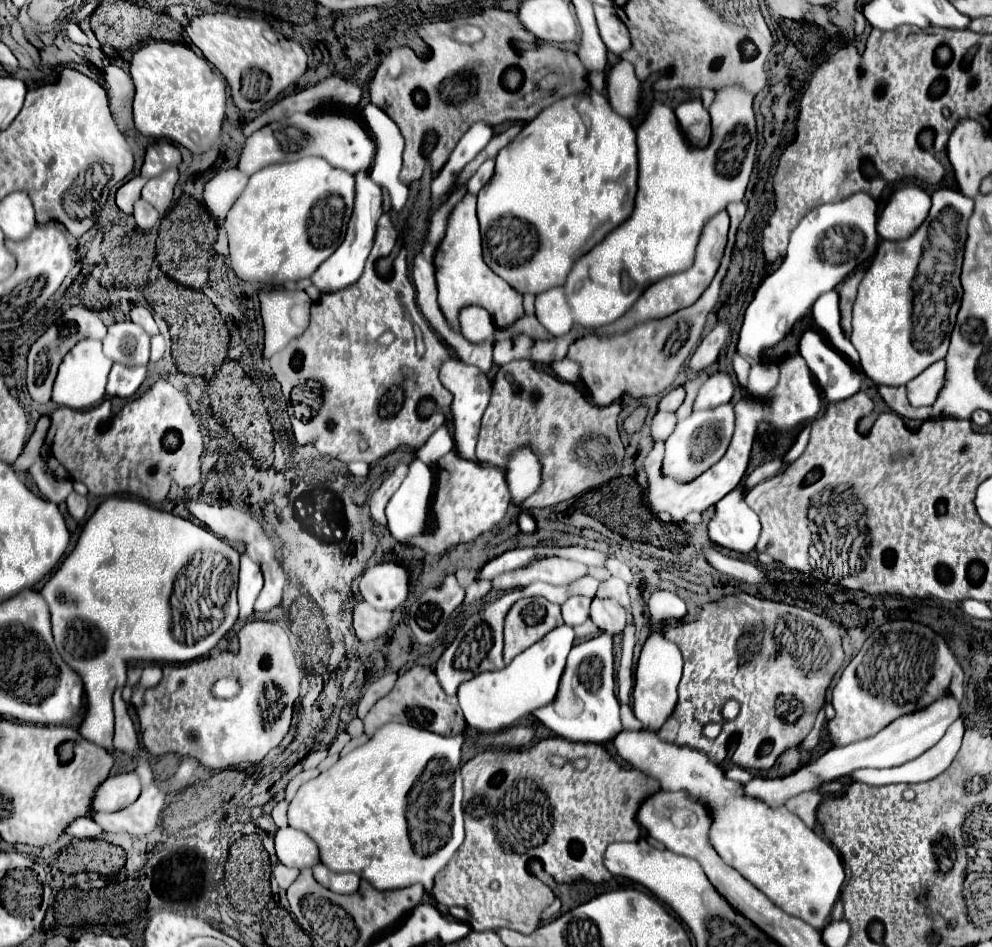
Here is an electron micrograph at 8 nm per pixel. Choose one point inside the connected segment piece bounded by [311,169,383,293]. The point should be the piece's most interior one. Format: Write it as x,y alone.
344,267

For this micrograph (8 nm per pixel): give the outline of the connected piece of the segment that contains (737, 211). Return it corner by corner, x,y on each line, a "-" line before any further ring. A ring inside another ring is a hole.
729,203
727,205
727,213
731,217
731,227
729,227
729,233
735,233
743,215
745,215
745,205
743,203

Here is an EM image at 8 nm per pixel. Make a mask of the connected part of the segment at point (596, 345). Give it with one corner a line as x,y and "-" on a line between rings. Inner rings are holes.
729,257
721,261
711,285
691,307
685,307
665,319
643,323
619,337
611,337
611,339
587,337
575,341
569,347
567,357
581,365
581,381
595,405
611,405
615,401
621,401
625,395
633,399
661,395
673,385
685,359
691,355
693,347
701,339
701,331
709,311
719,301
721,281
727,273
727,265
729,265

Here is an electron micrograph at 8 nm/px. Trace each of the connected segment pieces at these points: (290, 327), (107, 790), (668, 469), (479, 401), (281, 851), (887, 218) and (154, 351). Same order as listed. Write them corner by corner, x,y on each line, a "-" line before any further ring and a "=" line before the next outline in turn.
263,289
259,301
265,329
263,355
271,357
307,329
313,301
305,291
287,289
=
121,773
107,777
95,791
91,801
91,811
119,811
131,805
141,793
141,783
137,773
=
725,403
709,411
695,411
687,419
679,421
671,437
665,441
665,457
661,465
663,477
675,479
679,483
689,483
691,479
697,479
725,455
733,435
733,427
735,415
731,403
=
449,357
439,365
439,379
445,389
453,393
453,423
455,423
455,441
457,441
457,451
463,459
475,461
475,443
477,443
477,433
479,433
479,423
483,417
483,411
489,403
491,395
491,382
487,377
473,365
463,363
459,357
=
293,827
277,829
275,853
277,853
277,859
287,867
305,869
319,863
319,849
315,841
311,841
309,835
=
903,187
895,191
885,203
877,233
881,239
907,239
927,219
931,197
919,187
=
155,335
151,337
151,361
159,361
165,353
165,339
161,335

